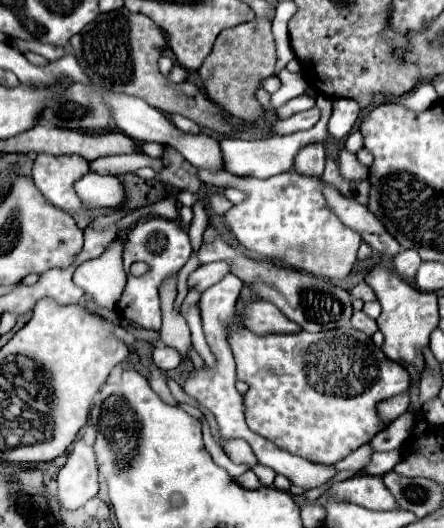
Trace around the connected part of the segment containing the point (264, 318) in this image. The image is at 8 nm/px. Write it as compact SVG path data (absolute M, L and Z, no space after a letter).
M254 300L250 302L240 316L240 322L256 334L294 334L300 326L288 320L272 302Z

